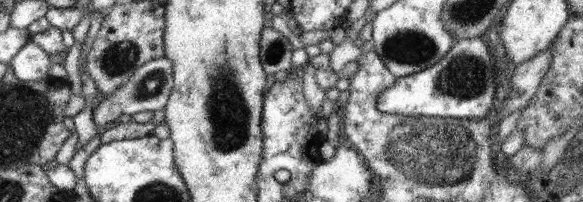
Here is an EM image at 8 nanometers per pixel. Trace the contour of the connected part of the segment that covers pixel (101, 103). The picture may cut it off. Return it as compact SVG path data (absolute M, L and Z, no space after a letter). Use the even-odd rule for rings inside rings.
M167 56L146 63L135 69L135 74L123 85L117 87L115 91L111 91L109 95L99 94L94 103L93 121L102 131L109 125L117 123L123 114L132 116L139 112L151 111L155 113L157 110L164 109L170 98L173 85L173 64Z

